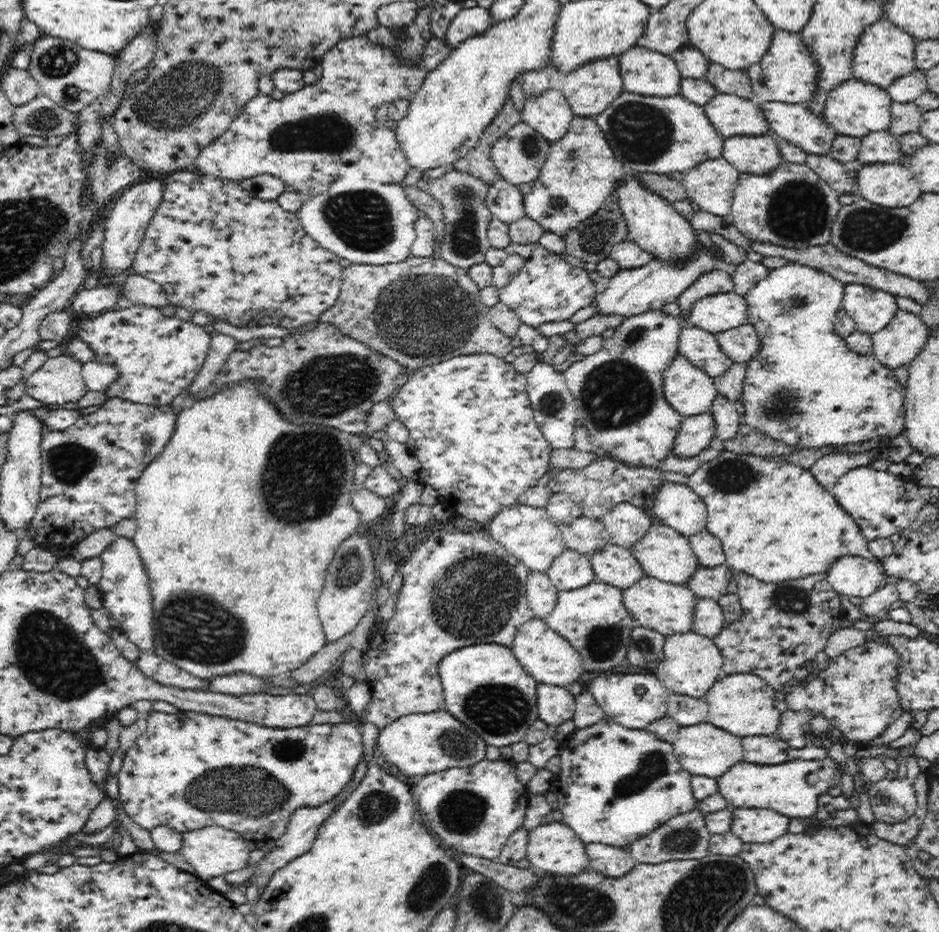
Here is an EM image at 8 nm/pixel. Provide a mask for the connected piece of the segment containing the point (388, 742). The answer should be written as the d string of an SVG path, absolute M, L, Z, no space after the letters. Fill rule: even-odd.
M446 710L408 714L384 727L377 737L380 752L390 764L414 780L422 775L434 774L450 767L472 766L486 756L486 741L458 722Z

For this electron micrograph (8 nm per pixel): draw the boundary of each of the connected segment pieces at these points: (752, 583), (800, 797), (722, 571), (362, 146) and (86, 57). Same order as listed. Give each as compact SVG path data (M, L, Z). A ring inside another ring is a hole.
M827 573L775 583L762 582L748 574L738 574L735 577L736 594L742 607L742 614L736 618L736 622L726 625L722 632L712 639L723 657L723 674L751 673L760 676L776 691L782 691L786 684L795 678L813 677L817 654L825 651L828 638L842 628L840 622L845 618L840 594L831 587Z
M830 757L798 759L774 765L750 764L742 760L719 776L717 781L719 794L732 808L772 809L790 818L807 819L816 815L818 796L840 784L840 770Z
M699 566L688 578L686 585L698 598L718 601L728 592L728 580L730 580L730 570L726 566L714 568Z
M407 27L394 29L392 33L396 35L396 42L392 46L375 44L366 36L344 38L323 54L320 60L321 78L314 83L305 84L304 88L296 92L285 93L280 99L260 92L250 98L248 104L242 106L238 116L230 122L228 130L199 152L193 169L208 177L236 182L260 174L272 174L298 193L318 196L328 192L328 174L330 178L334 174L338 178L338 164L358 160L358 168L370 174L378 183L399 184L411 168L398 142L394 140L394 148L390 154L368 152L368 148L374 146L370 142L386 142L386 138L376 140L376 134L380 134L378 130L387 129L384 123L388 119L388 106L394 101L410 98L410 94L414 94L422 86L428 72L422 63L415 64L407 56L403 58L399 54L401 42L405 41L407 35Z
M48 35L35 40L29 48L31 64L28 70L37 80L40 94L76 114L84 110L90 102L96 101L108 89L117 63L113 54L88 50L66 39L52 38Z

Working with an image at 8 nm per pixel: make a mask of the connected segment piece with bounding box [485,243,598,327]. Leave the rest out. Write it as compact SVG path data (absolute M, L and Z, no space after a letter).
M511 243L504 250L491 248L486 253L485 262L492 266L502 264L512 253L522 256L524 264L520 272L516 272L516 276L499 289L499 297L528 326L537 327L546 322L569 320L578 310L590 307L592 298L598 294L596 286L588 277L588 271L570 265L562 256L546 251L539 243Z

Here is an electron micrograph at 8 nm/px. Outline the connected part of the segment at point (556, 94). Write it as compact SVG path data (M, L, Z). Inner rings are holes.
M552 88L544 90L536 94L536 96L526 96L524 98L524 107L521 110L521 115L526 124L529 124L549 142L562 138L568 132L570 122L575 117L561 91Z

